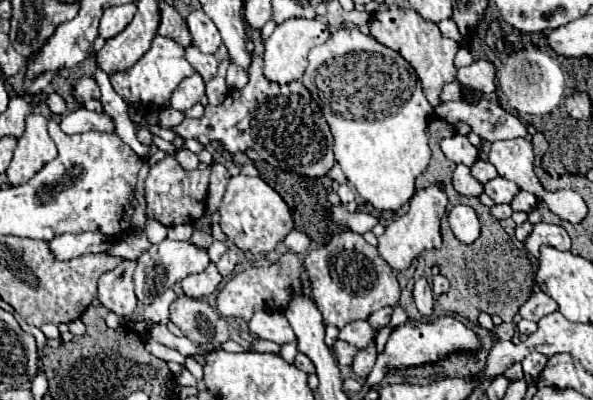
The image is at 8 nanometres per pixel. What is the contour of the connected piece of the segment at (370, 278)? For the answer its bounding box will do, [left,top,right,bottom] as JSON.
[304,231,400,329]

